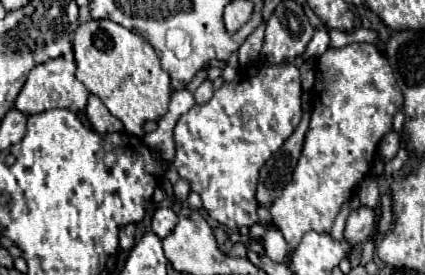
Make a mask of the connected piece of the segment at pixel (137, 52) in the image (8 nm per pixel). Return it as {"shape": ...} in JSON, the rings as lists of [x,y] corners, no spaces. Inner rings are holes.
{"shape":[[[89,20],[85,24],[81,24],[75,30],[75,38],[73,38],[73,50],[75,50],[75,64],[77,64],[77,80],[83,82],[83,86],[101,98],[101,102],[107,106],[107,110],[119,118],[125,124],[125,130],[137,138],[143,138],[143,124],[153,120],[157,122],[169,106],[171,100],[171,82],[169,82],[169,74],[161,68],[159,58],[155,54],[155,50],[151,48],[151,44],[141,38],[137,32],[127,30],[111,20]]]}

